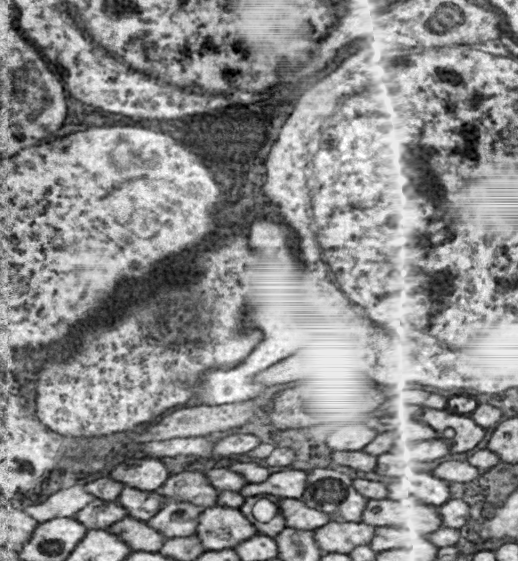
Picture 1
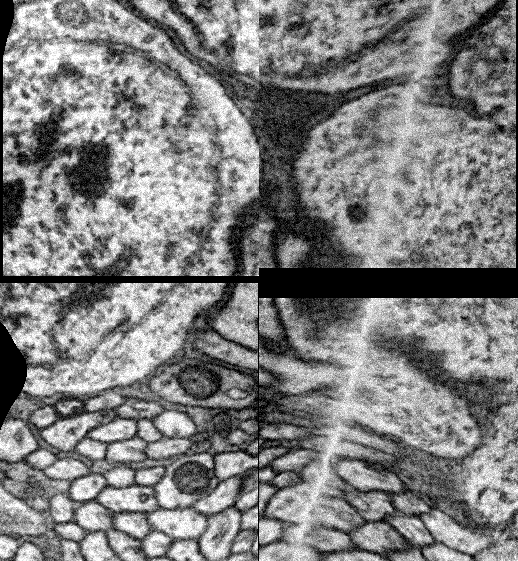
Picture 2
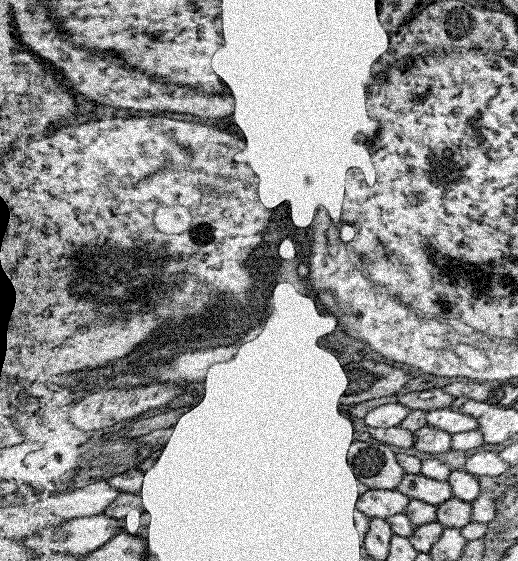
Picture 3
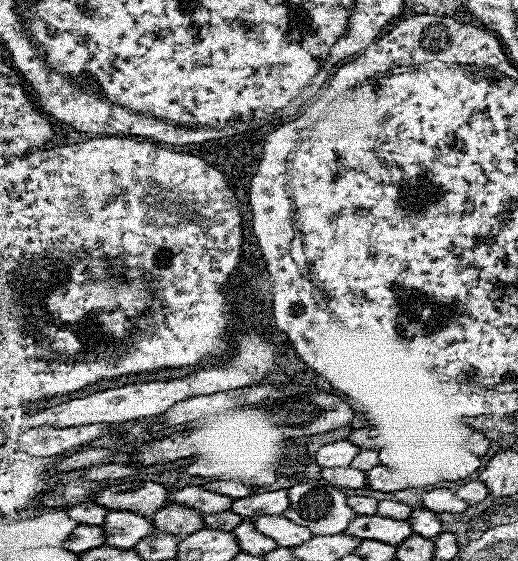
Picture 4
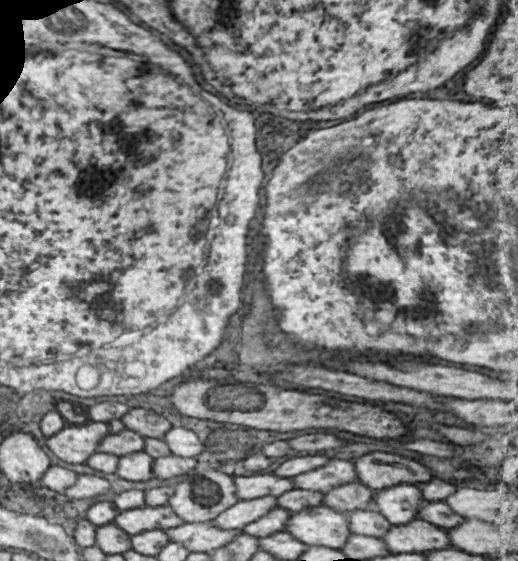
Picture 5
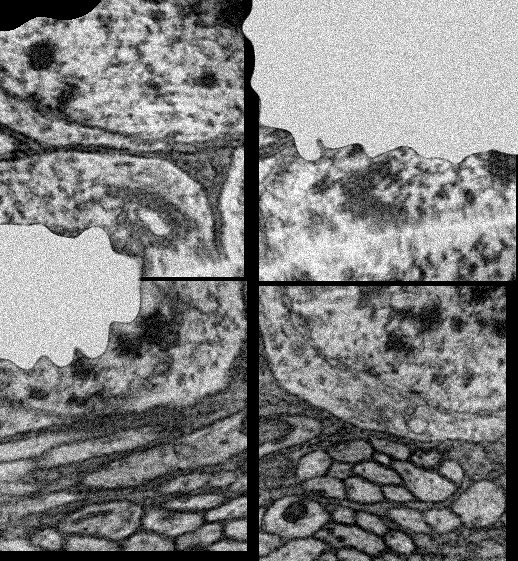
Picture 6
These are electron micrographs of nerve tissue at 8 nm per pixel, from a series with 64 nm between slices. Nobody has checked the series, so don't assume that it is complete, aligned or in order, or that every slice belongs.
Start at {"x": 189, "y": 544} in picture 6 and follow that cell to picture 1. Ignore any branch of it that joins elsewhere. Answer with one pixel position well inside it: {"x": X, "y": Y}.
{"x": 235, "y": 499}

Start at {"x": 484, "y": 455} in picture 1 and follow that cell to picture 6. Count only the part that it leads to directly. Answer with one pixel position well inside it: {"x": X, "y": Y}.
{"x": 442, "y": 521}

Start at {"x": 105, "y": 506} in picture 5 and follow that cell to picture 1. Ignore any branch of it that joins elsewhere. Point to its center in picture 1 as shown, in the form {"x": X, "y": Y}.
{"x": 431, "y": 491}

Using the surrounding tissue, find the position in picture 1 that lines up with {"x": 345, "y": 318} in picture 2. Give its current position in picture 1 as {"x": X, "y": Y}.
{"x": 166, "y": 317}

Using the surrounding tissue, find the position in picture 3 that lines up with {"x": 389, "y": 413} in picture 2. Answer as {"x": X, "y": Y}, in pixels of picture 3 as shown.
{"x": 165, "y": 387}

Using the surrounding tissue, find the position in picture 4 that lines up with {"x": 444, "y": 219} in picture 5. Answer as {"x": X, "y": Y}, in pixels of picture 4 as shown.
{"x": 61, "y": 257}

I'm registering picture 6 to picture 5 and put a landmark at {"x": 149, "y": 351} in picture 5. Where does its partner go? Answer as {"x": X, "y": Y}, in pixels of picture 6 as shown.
{"x": 351, "y": 389}

